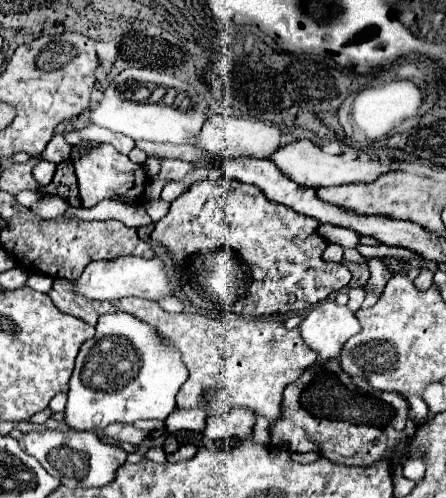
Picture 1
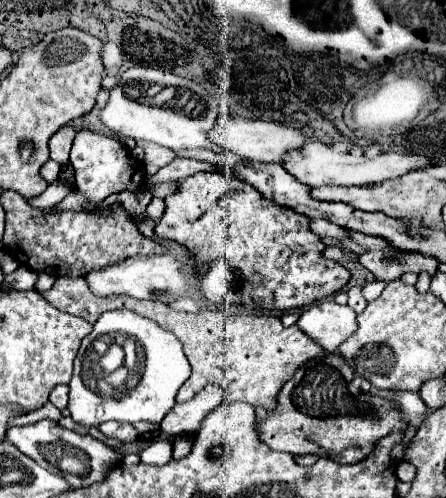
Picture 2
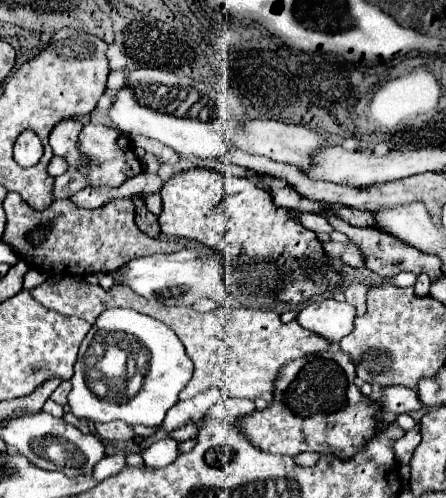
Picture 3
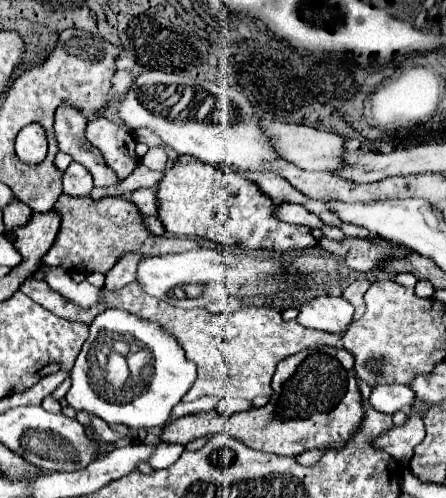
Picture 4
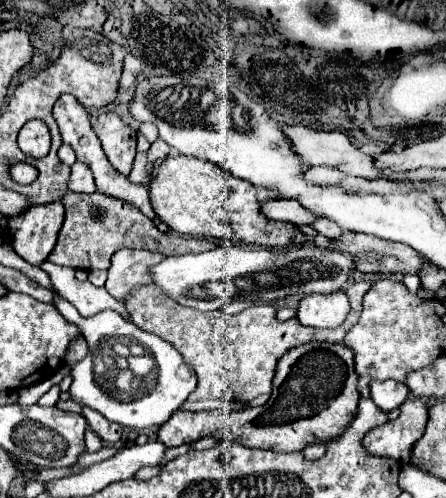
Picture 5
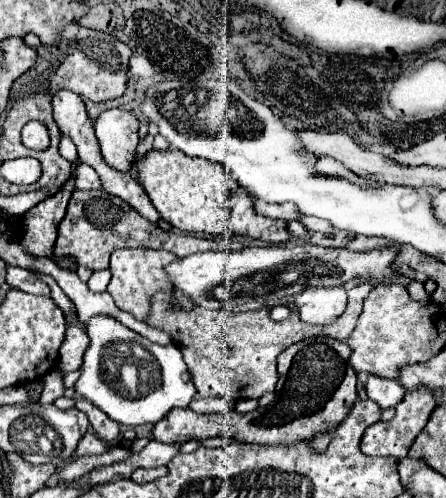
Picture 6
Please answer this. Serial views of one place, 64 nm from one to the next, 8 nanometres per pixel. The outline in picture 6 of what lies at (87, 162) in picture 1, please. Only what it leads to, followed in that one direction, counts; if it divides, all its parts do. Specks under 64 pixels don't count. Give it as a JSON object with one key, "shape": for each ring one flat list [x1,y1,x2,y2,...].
{"shape":[[122,108,106,110,96,120,96,138,100,154,114,170,128,170,138,146,138,118]]}

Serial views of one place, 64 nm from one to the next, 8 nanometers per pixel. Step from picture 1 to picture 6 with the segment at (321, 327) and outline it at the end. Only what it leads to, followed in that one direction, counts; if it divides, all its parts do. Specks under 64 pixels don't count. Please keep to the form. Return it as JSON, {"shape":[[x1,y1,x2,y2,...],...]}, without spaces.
{"shape":[[310,286,296,294,296,308,304,322,328,324,346,308,346,290,342,286]]}

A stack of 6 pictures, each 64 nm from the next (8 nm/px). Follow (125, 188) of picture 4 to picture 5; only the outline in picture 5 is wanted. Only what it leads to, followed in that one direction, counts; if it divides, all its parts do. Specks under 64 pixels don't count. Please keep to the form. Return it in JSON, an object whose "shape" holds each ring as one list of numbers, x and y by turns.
{"shape":[[137,152,134,168,128,176,134,184,148,184,148,166,146,166,146,162,148,162,147,153]]}

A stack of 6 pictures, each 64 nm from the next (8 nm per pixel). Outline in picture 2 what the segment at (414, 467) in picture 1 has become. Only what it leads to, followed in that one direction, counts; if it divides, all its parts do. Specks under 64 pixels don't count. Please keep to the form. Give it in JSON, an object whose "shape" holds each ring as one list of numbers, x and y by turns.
{"shape":[[403,460,397,466,396,475,403,482,412,482,416,475,416,468,410,462]]}

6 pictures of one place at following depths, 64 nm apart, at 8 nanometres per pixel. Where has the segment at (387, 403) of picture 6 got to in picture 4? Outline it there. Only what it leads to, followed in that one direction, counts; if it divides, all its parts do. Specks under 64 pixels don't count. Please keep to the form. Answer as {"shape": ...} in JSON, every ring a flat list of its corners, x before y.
{"shape":[[378,384,372,388,370,404,386,414,394,414,406,406,414,404,414,392,404,384]]}

